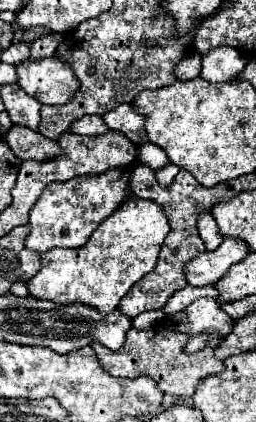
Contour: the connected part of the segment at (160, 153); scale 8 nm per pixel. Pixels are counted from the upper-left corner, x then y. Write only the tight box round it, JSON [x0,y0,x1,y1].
[138,142,170,172]

